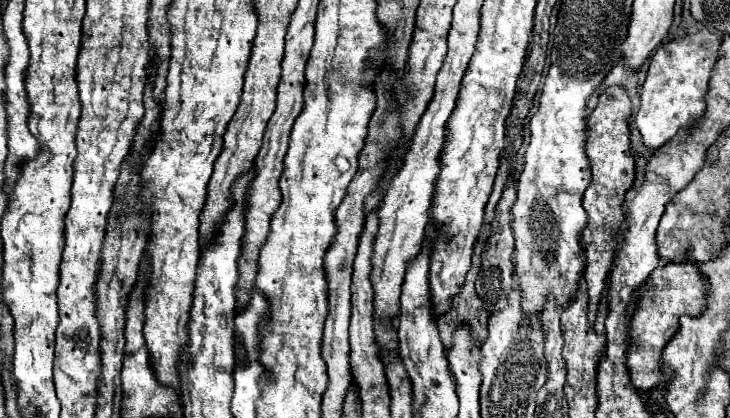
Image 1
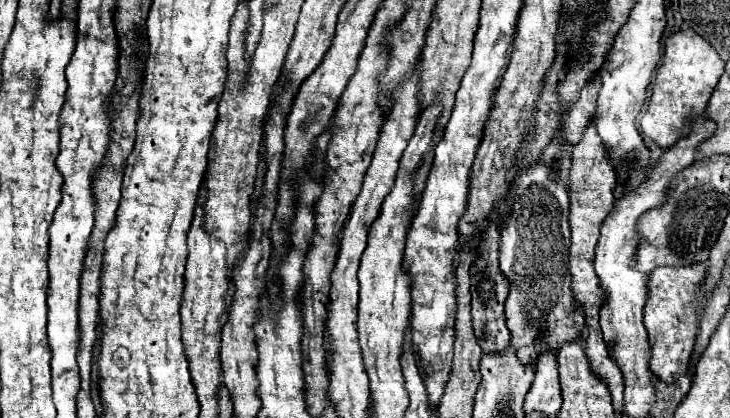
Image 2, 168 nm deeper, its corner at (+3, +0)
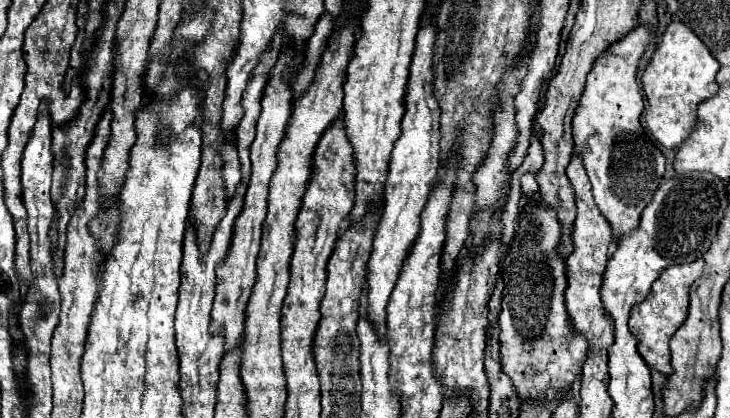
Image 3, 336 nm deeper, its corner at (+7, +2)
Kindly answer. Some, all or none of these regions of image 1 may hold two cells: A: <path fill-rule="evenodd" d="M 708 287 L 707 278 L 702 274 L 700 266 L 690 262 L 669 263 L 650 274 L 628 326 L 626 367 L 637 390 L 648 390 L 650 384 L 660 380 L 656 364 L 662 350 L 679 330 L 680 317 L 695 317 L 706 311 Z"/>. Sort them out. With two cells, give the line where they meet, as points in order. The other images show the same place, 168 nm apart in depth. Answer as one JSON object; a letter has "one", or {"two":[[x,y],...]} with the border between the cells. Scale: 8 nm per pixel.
{"A":"one"}

